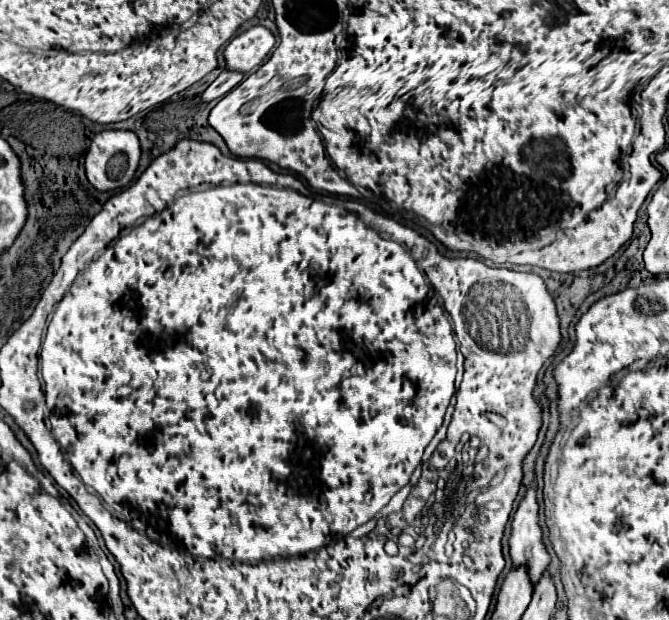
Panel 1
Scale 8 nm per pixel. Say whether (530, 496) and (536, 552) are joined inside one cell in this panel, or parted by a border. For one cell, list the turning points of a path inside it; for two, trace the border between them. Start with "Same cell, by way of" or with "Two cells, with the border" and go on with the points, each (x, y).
Same cell, by way of (533, 515)

